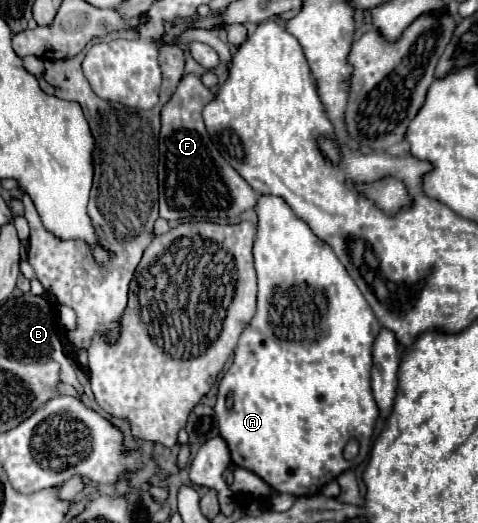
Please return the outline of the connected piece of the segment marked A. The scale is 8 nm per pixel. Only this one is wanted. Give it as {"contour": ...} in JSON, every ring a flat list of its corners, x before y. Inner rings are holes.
{"contour":[[259,195,255,209,257,209,257,217,259,217,255,245,253,245,255,269,257,269,257,279,259,279,257,313,251,319,249,327,245,327,245,331,241,333,241,339,235,349,233,365,229,367,229,371,225,373,225,377,219,383,215,413,217,413,221,437,227,441,229,451,231,451,231,461,235,465,257,473,277,493,289,493,295,497,313,497,313,495,319,495,319,491,327,483,337,479,343,471,363,463,371,451,371,437,373,437,373,429,375,429,375,423,379,417,377,403,373,399,373,389,371,389,371,341,375,341,375,333,379,333,381,325,379,325,377,317,373,315,365,297,359,293,359,287,355,285,355,281,351,281,343,263,335,257,335,251,325,241,319,241,319,237,315,237,315,233,311,233,311,227,305,221,299,221,299,217,295,217,295,213,291,213,291,207,287,205,287,201,283,201,283,197],[227,397,231,397,233,409,227,409,227,405,225,405],[351,437,361,441,361,451,355,461,343,461,343,447,347,445,347,441]]}

